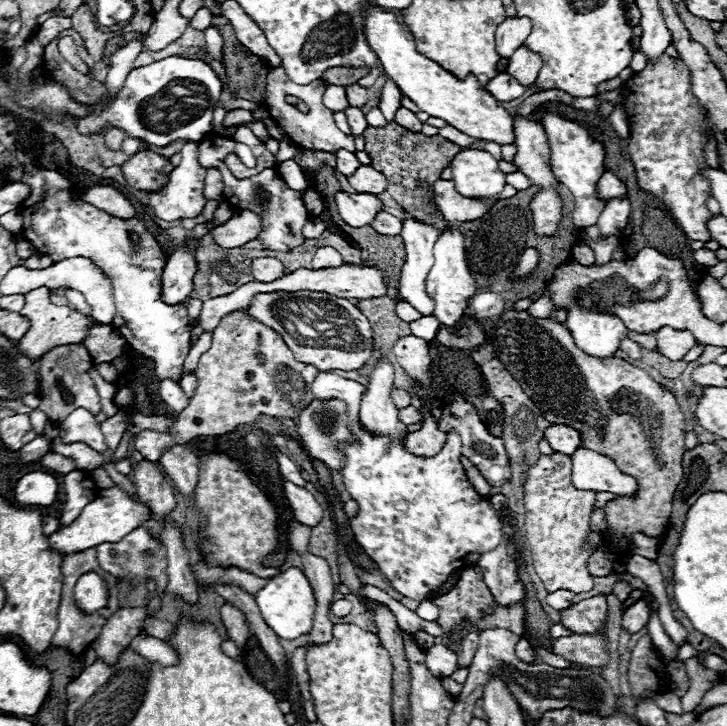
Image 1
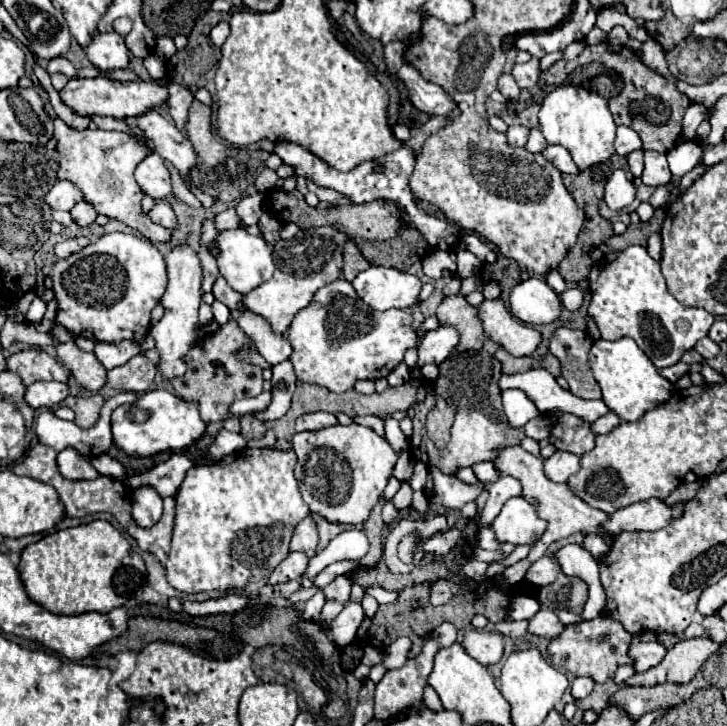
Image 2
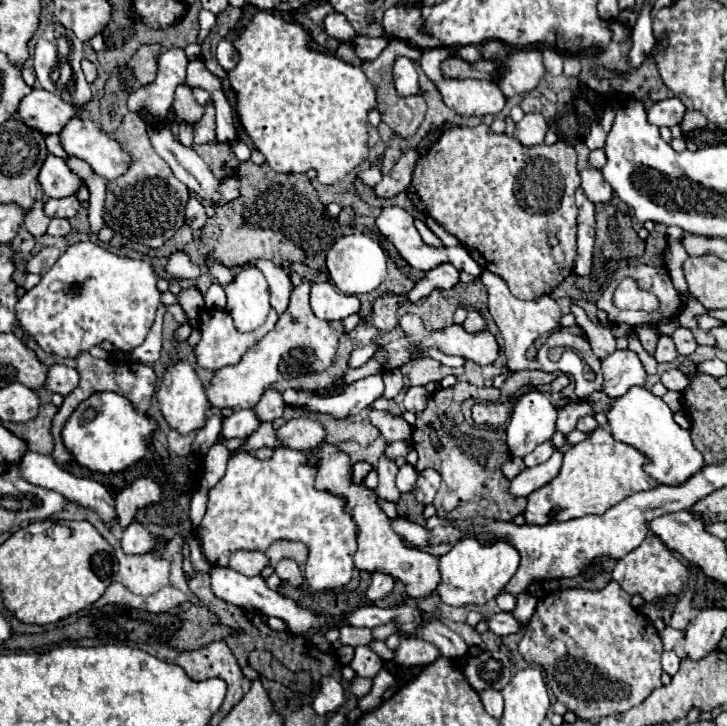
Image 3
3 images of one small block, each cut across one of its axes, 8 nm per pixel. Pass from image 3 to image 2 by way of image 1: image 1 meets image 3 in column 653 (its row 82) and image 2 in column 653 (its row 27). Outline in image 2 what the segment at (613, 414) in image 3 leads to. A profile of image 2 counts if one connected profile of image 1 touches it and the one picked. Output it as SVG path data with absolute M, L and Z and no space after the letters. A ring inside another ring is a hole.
M628 336L614 342L602 340L602 338L596 340L588 354L588 362L596 382L602 388L602 400L624 422L640 420L646 410L652 410L658 404L666 402L672 394L672 384L660 376L660 372L650 362L650 358Z

